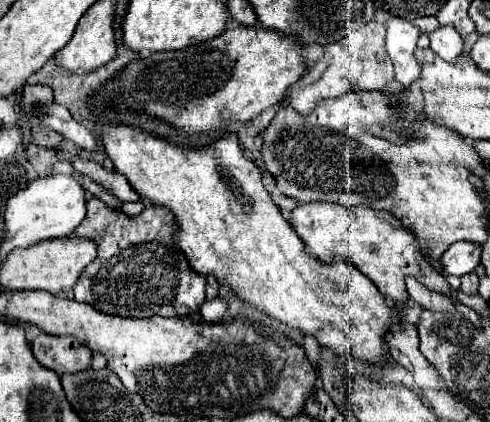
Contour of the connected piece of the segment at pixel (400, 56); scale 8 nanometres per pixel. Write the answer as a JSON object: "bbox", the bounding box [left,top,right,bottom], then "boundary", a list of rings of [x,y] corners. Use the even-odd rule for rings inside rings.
{"bbox":[386,19,420,85],"boundary":[[[390,19],[388,21],[388,35],[386,35],[386,49],[394,63],[396,81],[402,85],[410,85],[420,79],[420,65],[414,57],[416,41],[420,37],[420,29],[406,19]]]}

